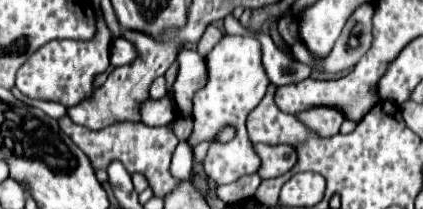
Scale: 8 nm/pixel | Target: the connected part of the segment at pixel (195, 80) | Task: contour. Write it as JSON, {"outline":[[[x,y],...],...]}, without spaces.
{"outline":[[[179,50],[179,76],[173,84],[175,108],[181,116],[193,114],[193,96],[207,84],[205,60],[191,50]]]}

